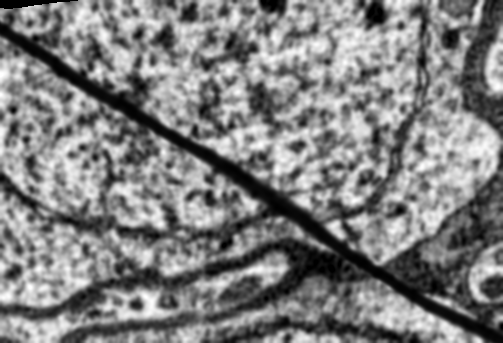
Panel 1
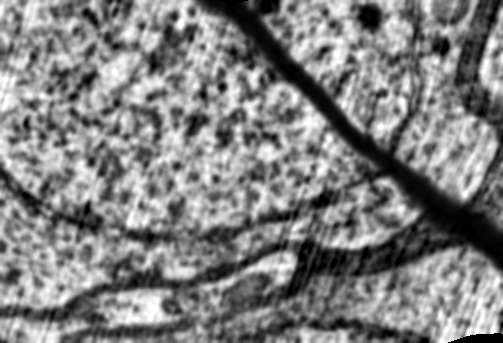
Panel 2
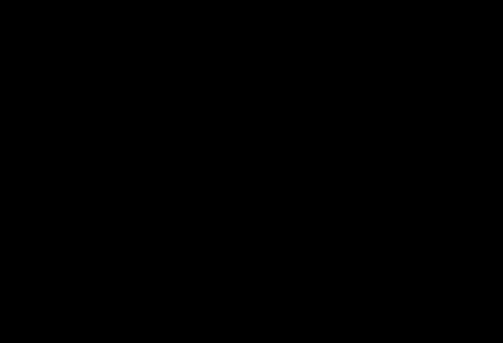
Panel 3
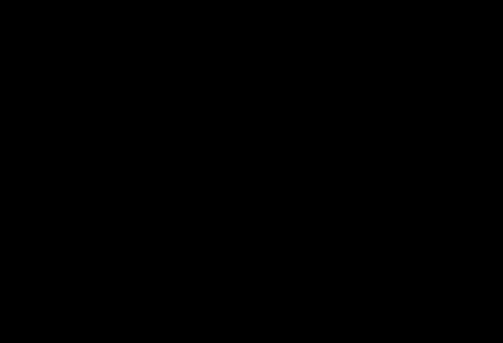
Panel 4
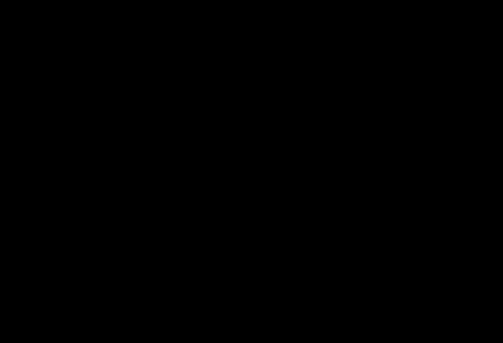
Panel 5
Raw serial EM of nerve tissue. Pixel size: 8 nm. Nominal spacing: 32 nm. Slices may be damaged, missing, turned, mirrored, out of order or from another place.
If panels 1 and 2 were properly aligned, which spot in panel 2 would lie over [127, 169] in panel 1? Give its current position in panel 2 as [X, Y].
[135, 164]

